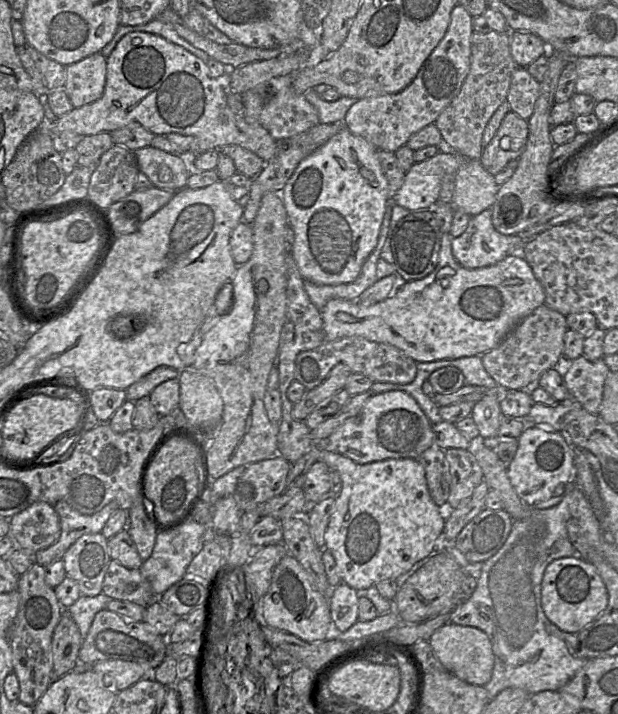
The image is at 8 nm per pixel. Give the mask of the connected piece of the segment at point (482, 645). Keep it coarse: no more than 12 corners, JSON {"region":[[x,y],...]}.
{"region":[[448,622],[428,640],[459,679],[485,686],[494,654],[479,628]]}

